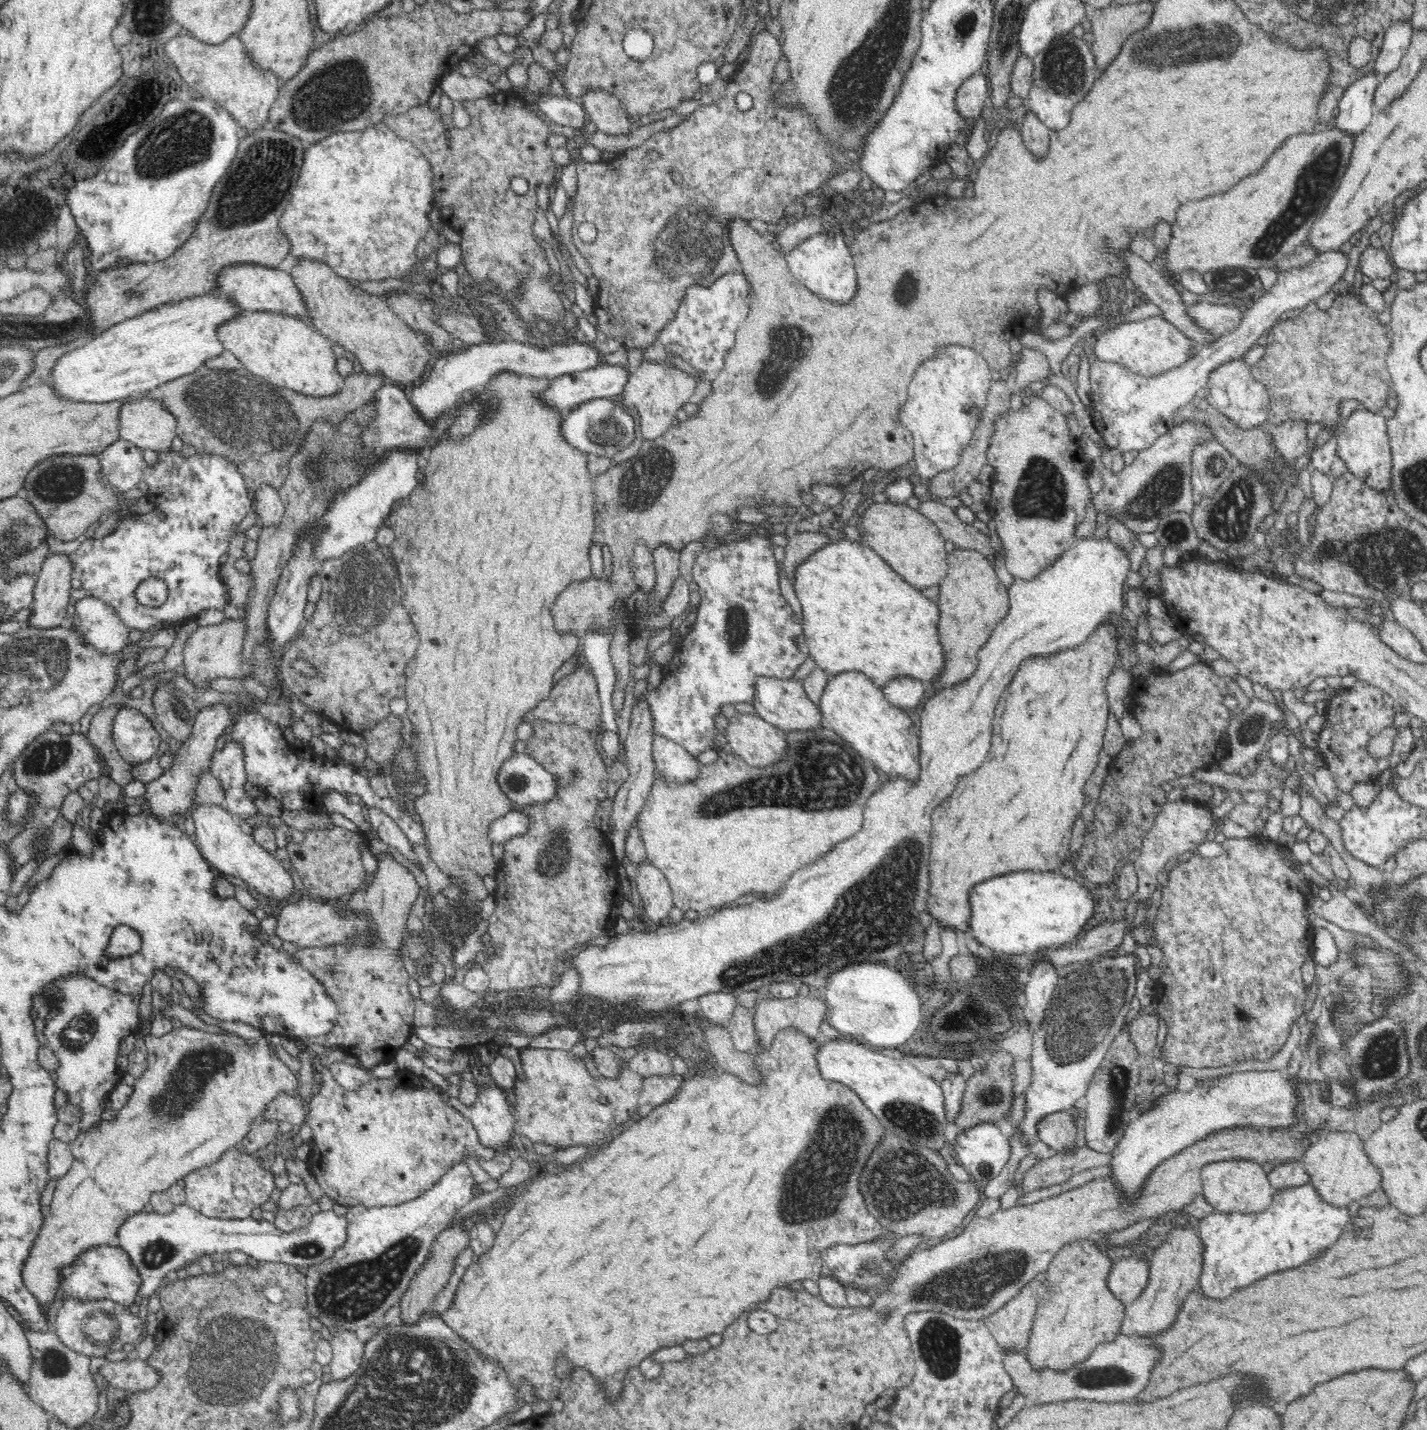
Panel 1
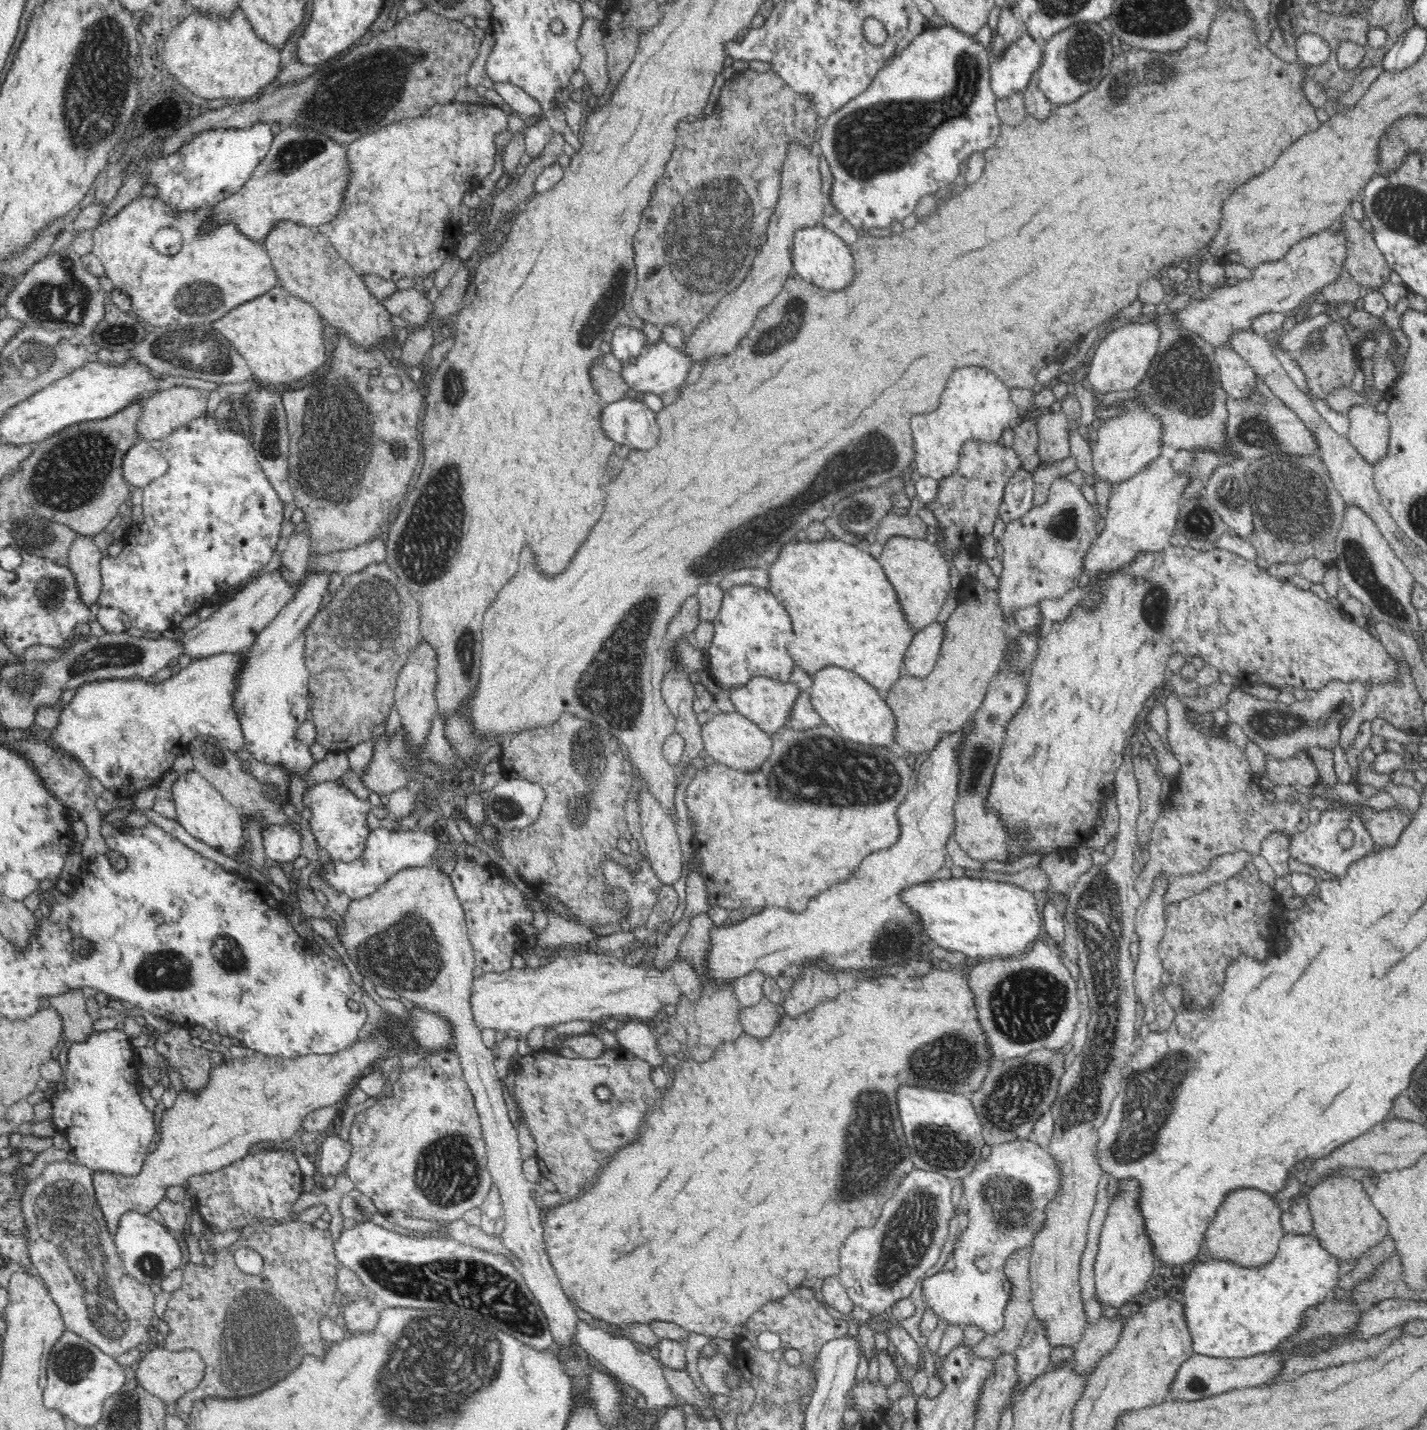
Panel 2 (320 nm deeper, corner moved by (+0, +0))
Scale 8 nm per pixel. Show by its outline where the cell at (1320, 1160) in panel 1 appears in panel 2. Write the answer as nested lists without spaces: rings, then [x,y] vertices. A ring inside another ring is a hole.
[[[1331,1177],[1318,1184],[1309,1192],[1308,1208],[1313,1220],[1313,1234],[1319,1243],[1340,1262],[1362,1258],[1372,1246],[1384,1240],[1388,1234],[1386,1220],[1370,1204],[1370,1192],[1362,1182],[1350,1177]]]

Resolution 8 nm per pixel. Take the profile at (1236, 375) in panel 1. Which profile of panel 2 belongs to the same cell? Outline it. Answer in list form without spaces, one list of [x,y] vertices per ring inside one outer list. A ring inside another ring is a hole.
[[[1218,346],[1215,349],[1215,361],[1221,388],[1228,398],[1242,400],[1254,394],[1257,383],[1255,371],[1232,347]]]

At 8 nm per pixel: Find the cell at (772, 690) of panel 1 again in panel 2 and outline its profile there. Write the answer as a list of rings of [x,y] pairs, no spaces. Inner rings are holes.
[[[752,677],[745,685],[730,689],[730,696],[735,710],[770,736],[788,724],[788,718],[801,690],[790,681],[782,682],[770,677]]]

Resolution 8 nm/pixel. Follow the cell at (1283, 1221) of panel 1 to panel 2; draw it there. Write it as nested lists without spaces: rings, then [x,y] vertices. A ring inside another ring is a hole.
[[[1314,1234],[1284,1236],[1274,1262],[1254,1270],[1218,1260],[1196,1261],[1183,1280],[1183,1311],[1192,1338],[1193,1353],[1218,1359],[1242,1359],[1274,1350],[1280,1342],[1298,1332],[1304,1322],[1304,1310],[1322,1304],[1324,1298],[1336,1288],[1338,1270],[1338,1260],[1326,1254]]]

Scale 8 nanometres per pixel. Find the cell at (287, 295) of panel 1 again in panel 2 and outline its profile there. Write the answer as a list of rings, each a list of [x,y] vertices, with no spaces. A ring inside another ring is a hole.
[[[137,197],[112,218],[92,229],[94,239],[92,251],[103,264],[105,276],[115,288],[129,296],[131,313],[149,329],[200,322],[208,327],[233,308],[262,296],[279,284],[265,246],[240,233],[234,223],[222,223],[205,233],[200,231],[200,224],[206,220],[211,208],[176,211],[156,197]]]

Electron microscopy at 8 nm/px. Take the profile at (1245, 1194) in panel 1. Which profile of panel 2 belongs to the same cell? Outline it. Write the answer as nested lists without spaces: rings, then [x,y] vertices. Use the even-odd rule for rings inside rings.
[[[1255,1188],[1238,1190],[1230,1194],[1224,1200],[1224,1204],[1220,1204],[1216,1209],[1218,1212],[1212,1220],[1216,1224],[1210,1222],[1210,1228],[1206,1232],[1206,1248],[1210,1250],[1212,1258],[1230,1260],[1246,1268],[1258,1268],[1274,1260],[1278,1252],[1278,1244],[1285,1232],[1281,1223],[1280,1208],[1268,1194],[1262,1194]]]

